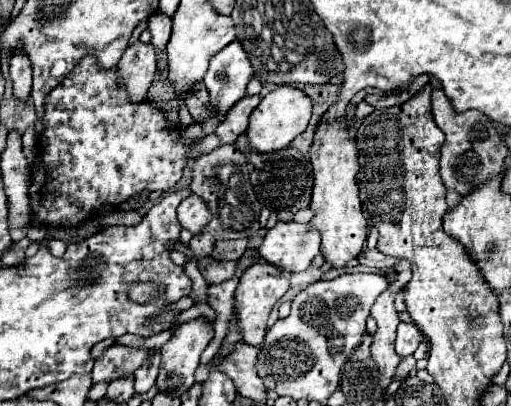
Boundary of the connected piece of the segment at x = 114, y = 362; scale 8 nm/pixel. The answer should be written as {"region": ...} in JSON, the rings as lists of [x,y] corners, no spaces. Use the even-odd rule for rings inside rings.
{"region":[[[112,345],[96,359],[94,369],[92,369],[92,379],[94,379],[94,383],[114,381],[122,375],[134,373],[148,357],[150,357],[150,353],[146,349]]]}

